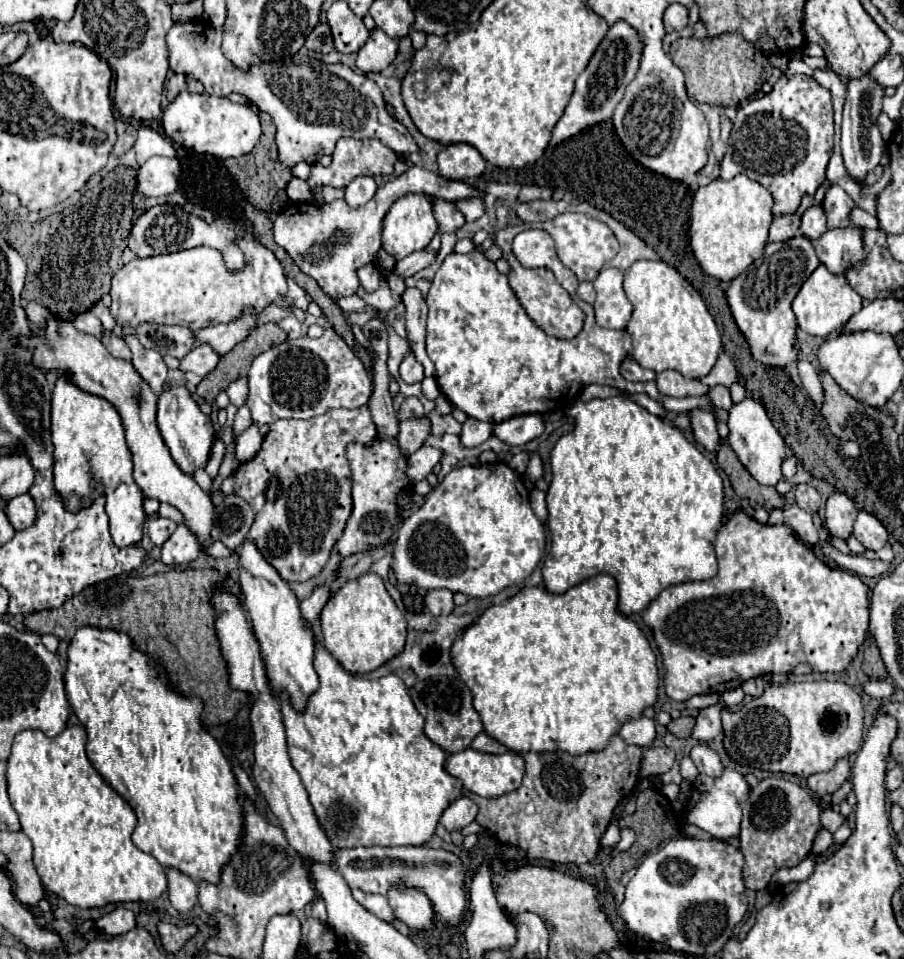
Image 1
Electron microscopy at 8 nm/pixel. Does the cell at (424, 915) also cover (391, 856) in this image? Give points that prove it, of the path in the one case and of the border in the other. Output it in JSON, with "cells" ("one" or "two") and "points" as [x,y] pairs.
{"cells":"two","points":[[387,896],[391,886],[403,884],[403,886],[415,887],[423,891],[432,900],[438,920]]}

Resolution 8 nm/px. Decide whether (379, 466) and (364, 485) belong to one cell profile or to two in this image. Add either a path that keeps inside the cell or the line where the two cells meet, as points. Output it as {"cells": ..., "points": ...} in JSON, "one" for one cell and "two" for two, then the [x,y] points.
{"cells":"one","points":[[371,476]]}

